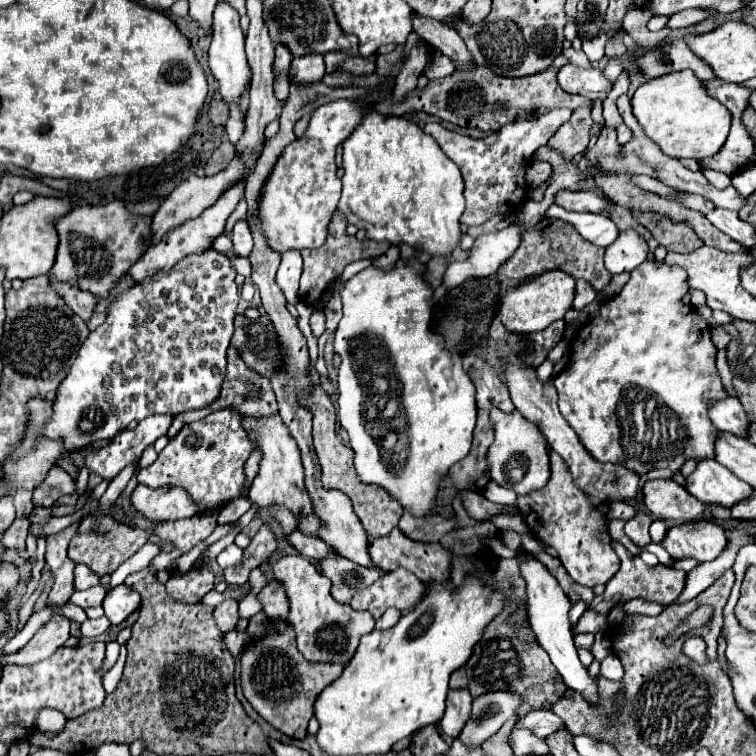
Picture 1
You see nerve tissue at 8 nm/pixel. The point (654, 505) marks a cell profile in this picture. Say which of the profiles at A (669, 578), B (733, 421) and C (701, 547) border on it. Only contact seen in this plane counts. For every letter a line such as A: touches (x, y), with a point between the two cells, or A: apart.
A: apart
B: apart
C: touches (683, 521)

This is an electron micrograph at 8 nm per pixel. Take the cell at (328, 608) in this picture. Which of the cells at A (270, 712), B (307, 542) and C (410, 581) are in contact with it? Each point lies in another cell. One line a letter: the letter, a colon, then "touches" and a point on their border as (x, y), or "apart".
A: touches (301, 652)
B: touches (307, 558)
C: touches (362, 610)

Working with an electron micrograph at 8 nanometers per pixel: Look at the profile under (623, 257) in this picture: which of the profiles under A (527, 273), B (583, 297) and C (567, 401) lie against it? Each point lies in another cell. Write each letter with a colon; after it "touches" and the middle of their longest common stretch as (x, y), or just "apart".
A: touches (604, 263)
B: apart
C: touches (637, 265)

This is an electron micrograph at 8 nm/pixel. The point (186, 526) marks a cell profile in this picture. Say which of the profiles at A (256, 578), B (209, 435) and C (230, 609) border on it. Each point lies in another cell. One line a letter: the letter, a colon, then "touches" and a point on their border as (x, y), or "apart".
A: apart
B: touches (210, 510)
C: apart

